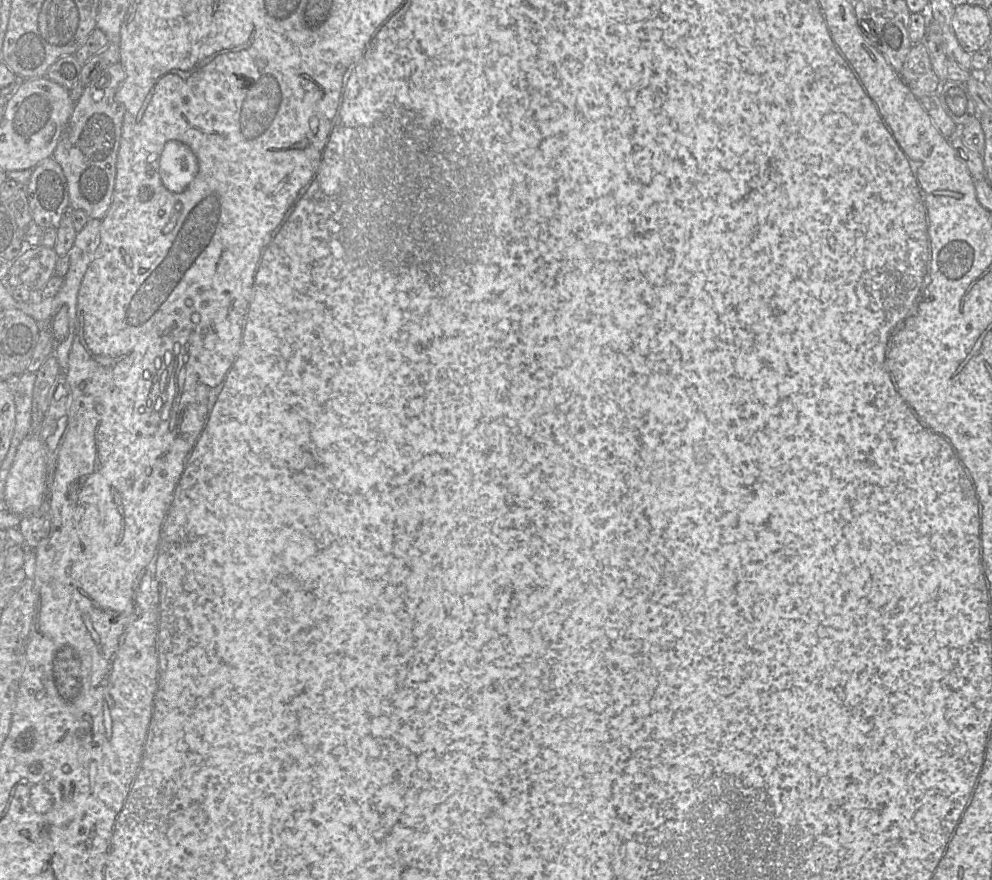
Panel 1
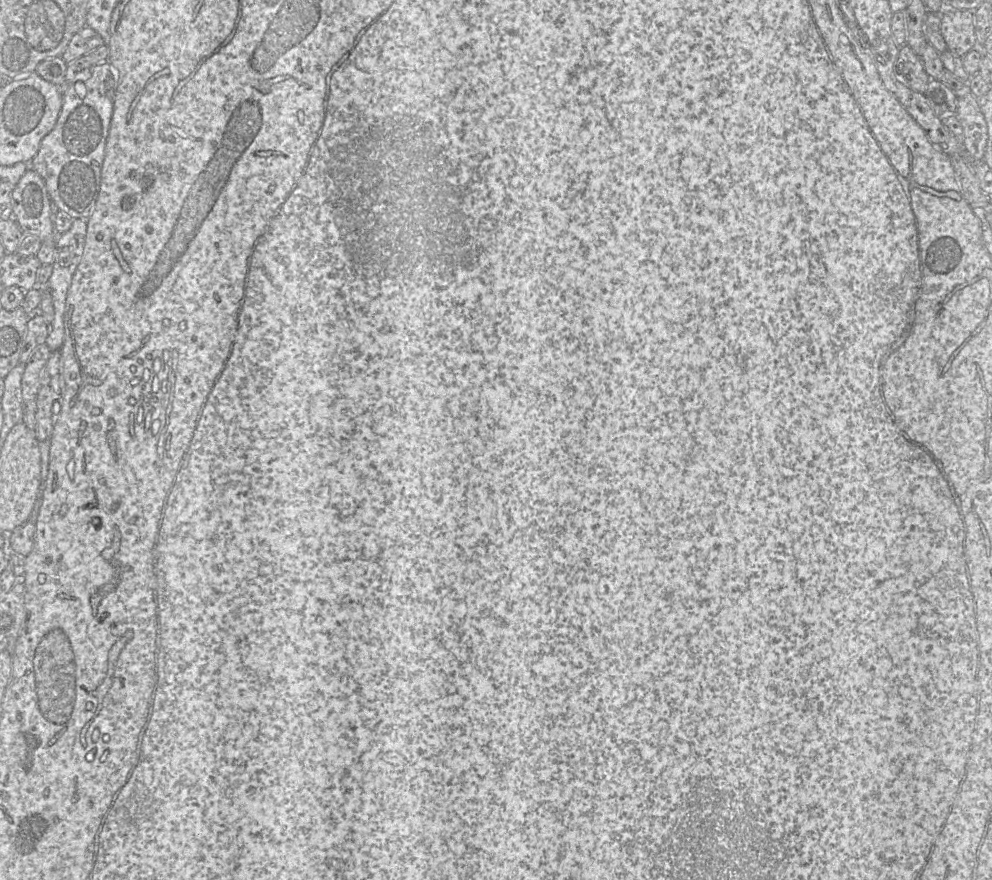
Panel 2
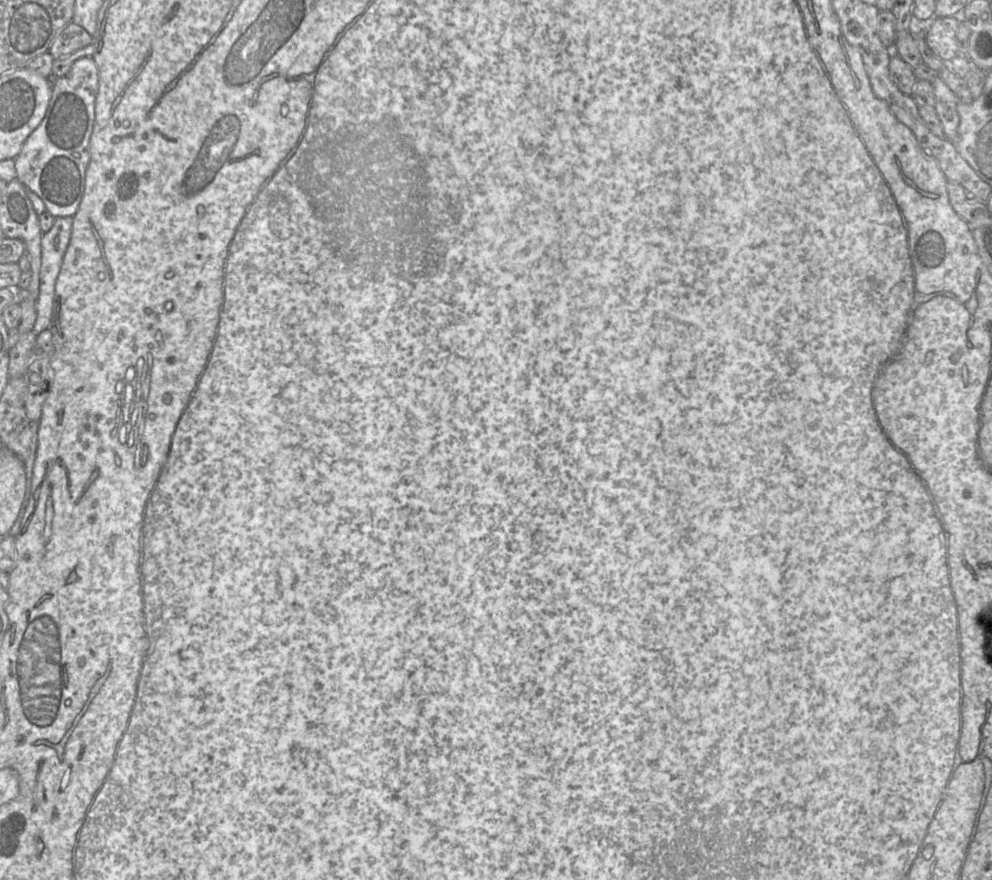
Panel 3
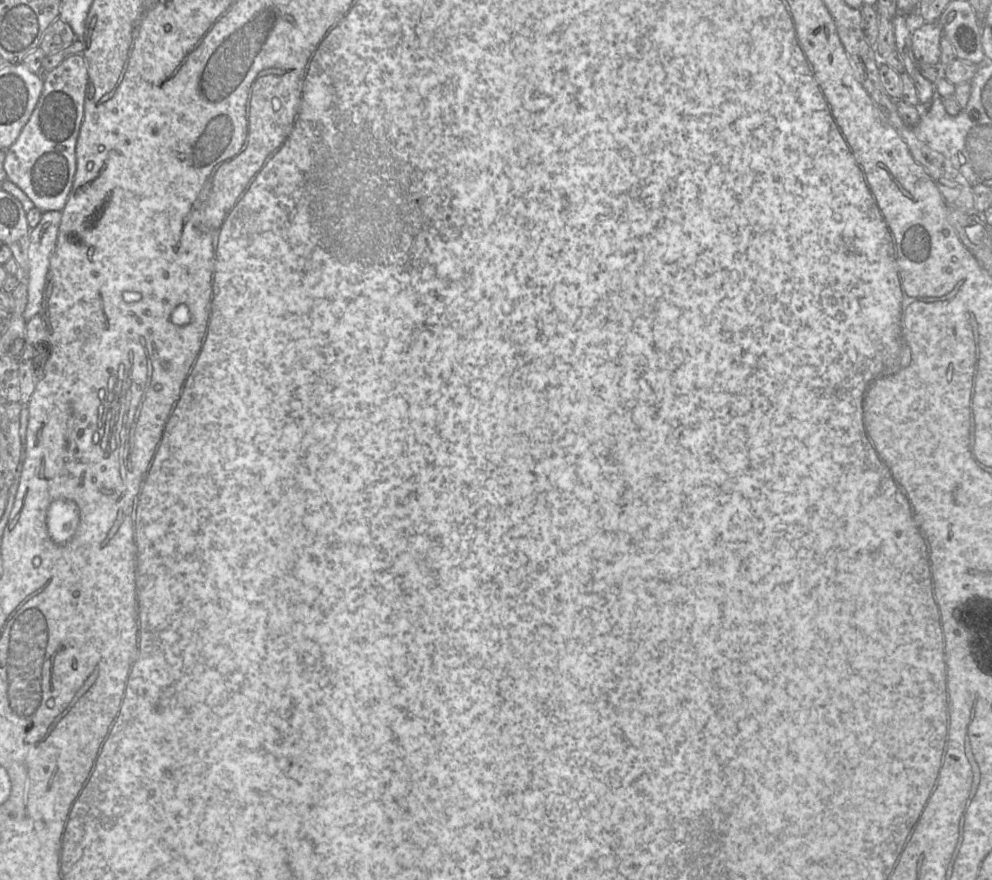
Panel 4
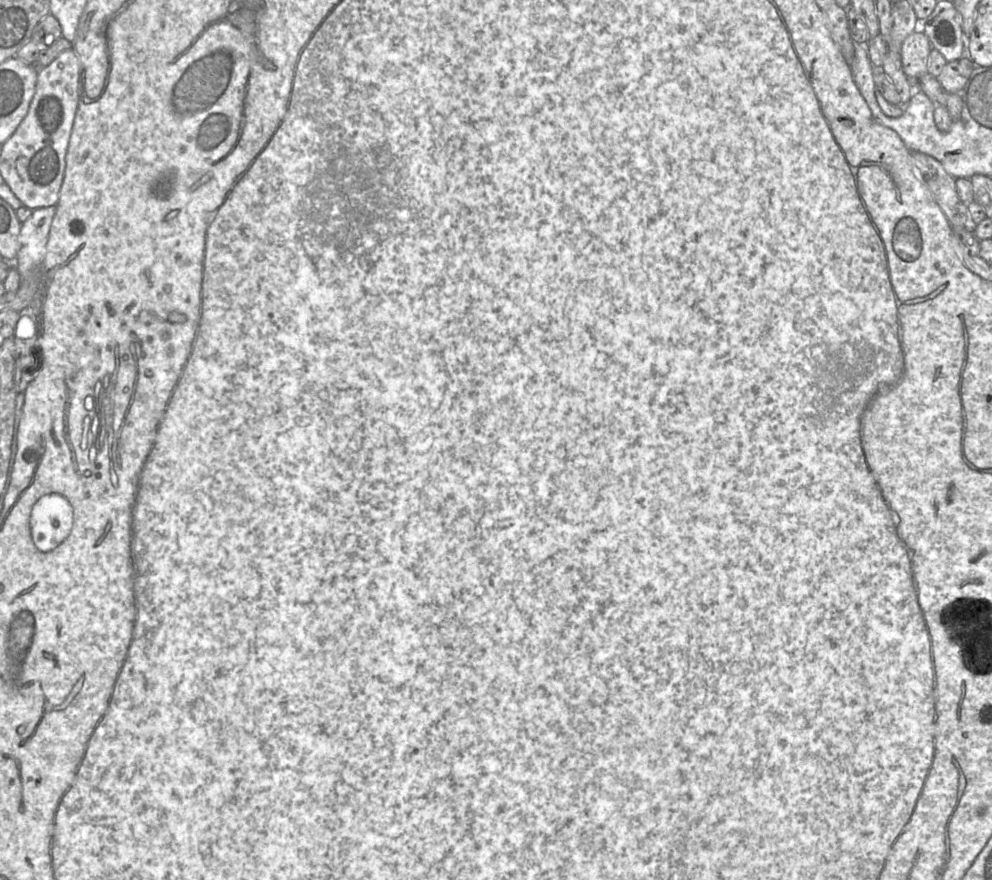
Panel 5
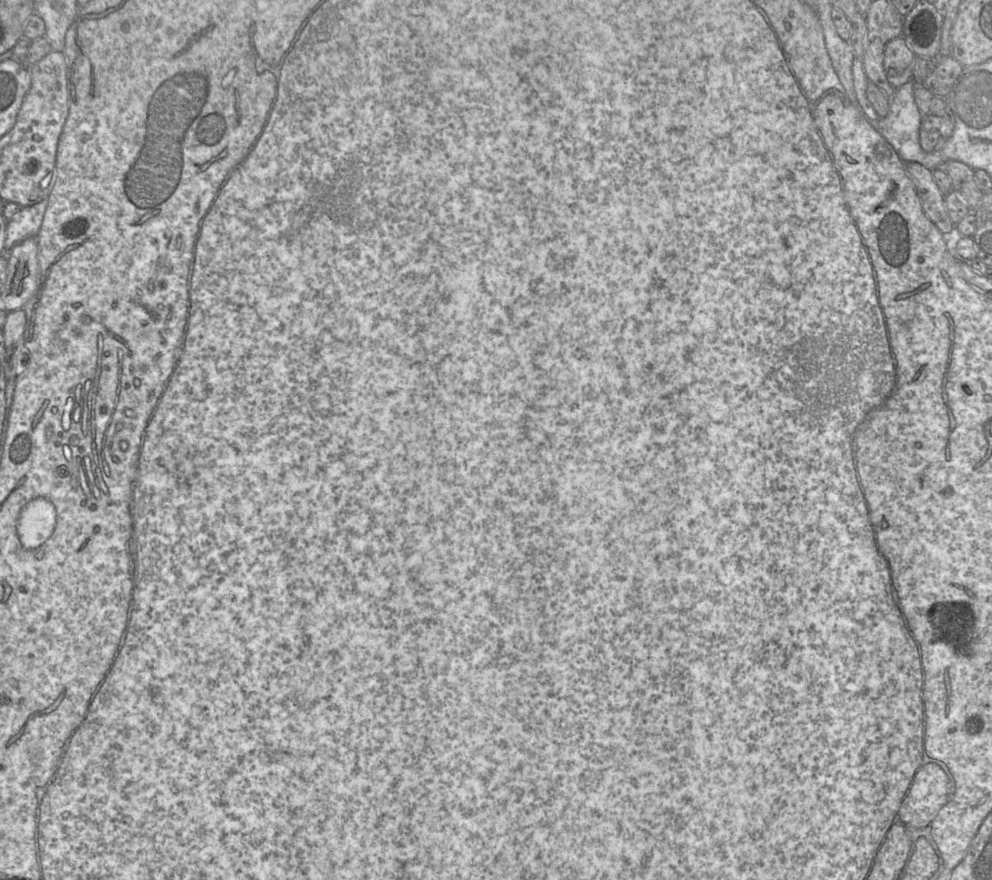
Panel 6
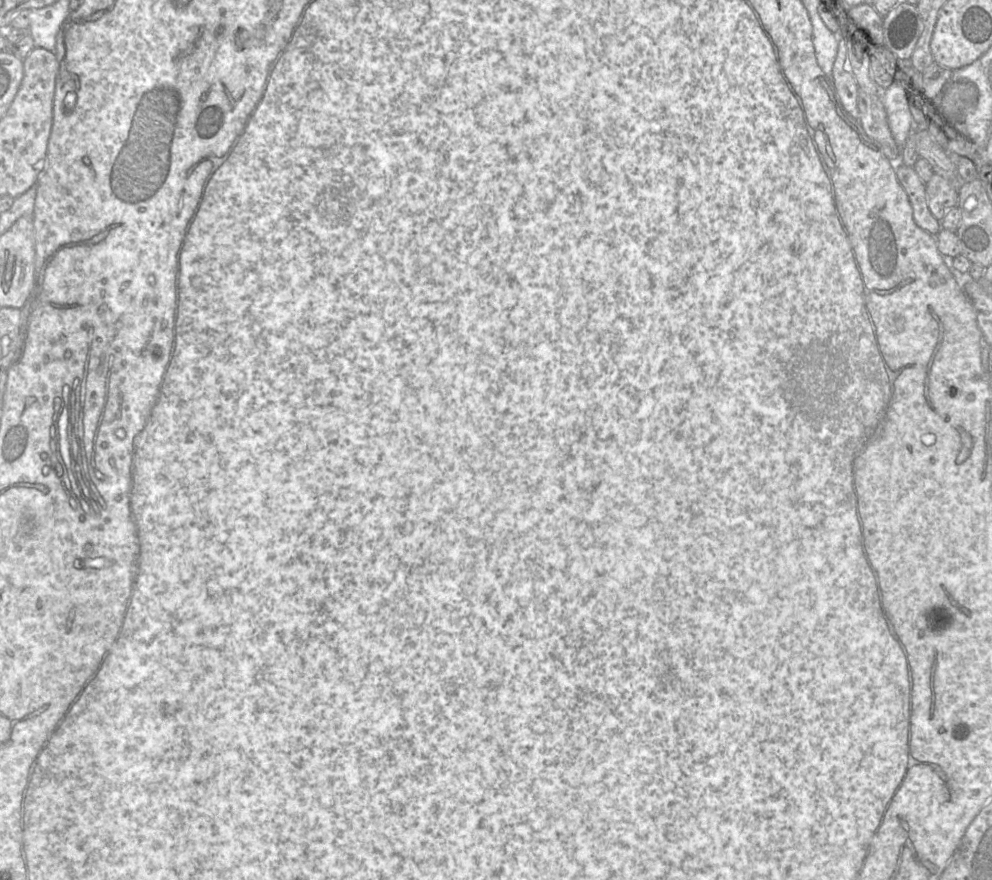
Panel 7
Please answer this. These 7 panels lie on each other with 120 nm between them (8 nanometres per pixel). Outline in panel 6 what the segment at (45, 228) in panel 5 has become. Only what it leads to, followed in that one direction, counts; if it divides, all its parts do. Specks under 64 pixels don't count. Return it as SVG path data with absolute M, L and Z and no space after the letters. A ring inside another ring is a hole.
M47 200L22 207L8 220L6 227L5 252L10 251L21 241L36 237L47 208Z

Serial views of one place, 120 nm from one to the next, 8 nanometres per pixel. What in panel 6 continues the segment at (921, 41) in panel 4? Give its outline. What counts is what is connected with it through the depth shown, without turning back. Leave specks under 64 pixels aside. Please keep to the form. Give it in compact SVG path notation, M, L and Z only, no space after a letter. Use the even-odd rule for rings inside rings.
M902 37L885 45L883 66L888 83L894 88L912 81L913 64L917 57Z

